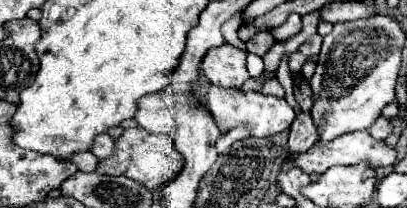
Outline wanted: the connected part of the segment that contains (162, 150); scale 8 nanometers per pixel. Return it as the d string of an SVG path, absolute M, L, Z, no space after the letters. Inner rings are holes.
M127 128L123 134L115 140L115 150L109 158L99 160L97 170L99 174L109 176L127 176L135 182L141 182L145 188L153 190L161 184L167 184L171 178L175 178L183 168L183 158L179 150L173 146L173 138L167 134L151 134L141 128Z

